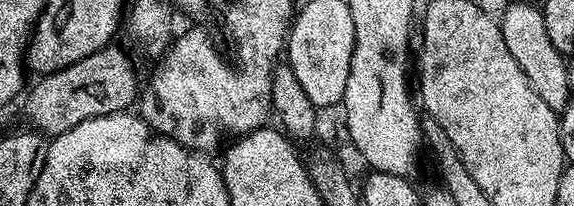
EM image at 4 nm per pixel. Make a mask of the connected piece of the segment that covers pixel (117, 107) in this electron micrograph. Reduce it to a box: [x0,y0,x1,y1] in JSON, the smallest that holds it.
[24,45,140,137]

